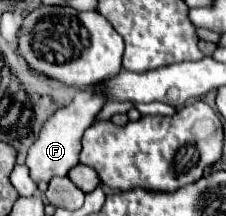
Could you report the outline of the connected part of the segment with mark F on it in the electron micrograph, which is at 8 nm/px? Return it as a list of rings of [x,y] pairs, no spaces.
[[[79,90],[77,96],[69,106],[59,108],[53,112],[47,120],[45,126],[39,132],[39,138],[31,144],[29,154],[27,154],[27,168],[31,172],[31,178],[37,182],[49,182],[53,176],[67,176],[71,166],[79,162],[79,142],[83,138],[83,132],[95,122],[95,116],[103,108],[103,98],[97,92],[83,92]]]

